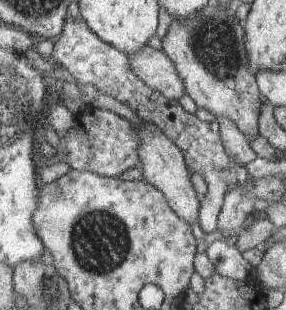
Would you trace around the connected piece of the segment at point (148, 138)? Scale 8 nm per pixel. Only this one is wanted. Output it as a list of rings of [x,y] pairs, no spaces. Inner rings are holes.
[[[143,121],[141,131],[134,128],[137,136],[141,138],[141,146],[139,154],[141,164],[139,169],[142,171],[142,177],[145,181],[159,188],[165,193],[165,198],[169,202],[169,206],[177,212],[177,214],[190,223],[199,220],[200,208],[202,207],[201,198],[194,187],[191,171],[188,169],[184,152],[178,144],[175,144],[163,131],[157,126]]]

